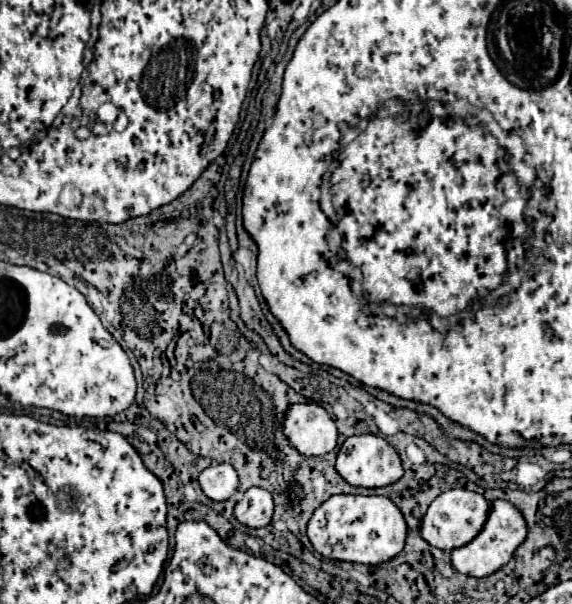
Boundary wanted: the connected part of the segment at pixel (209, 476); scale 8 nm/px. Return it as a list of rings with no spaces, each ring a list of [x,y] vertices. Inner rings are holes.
[[[218,463],[210,465],[200,473],[200,487],[206,497],[212,501],[226,501],[238,491],[240,479],[238,473],[232,465],[228,463]]]

